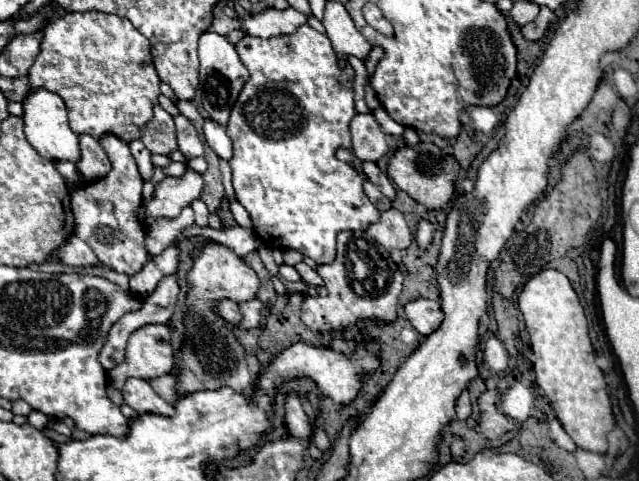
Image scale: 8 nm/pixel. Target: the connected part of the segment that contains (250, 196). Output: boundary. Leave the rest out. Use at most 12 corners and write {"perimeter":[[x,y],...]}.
{"perimeter":[[308,24],[236,44],[236,198],[318,264],[380,212],[354,70]]}

